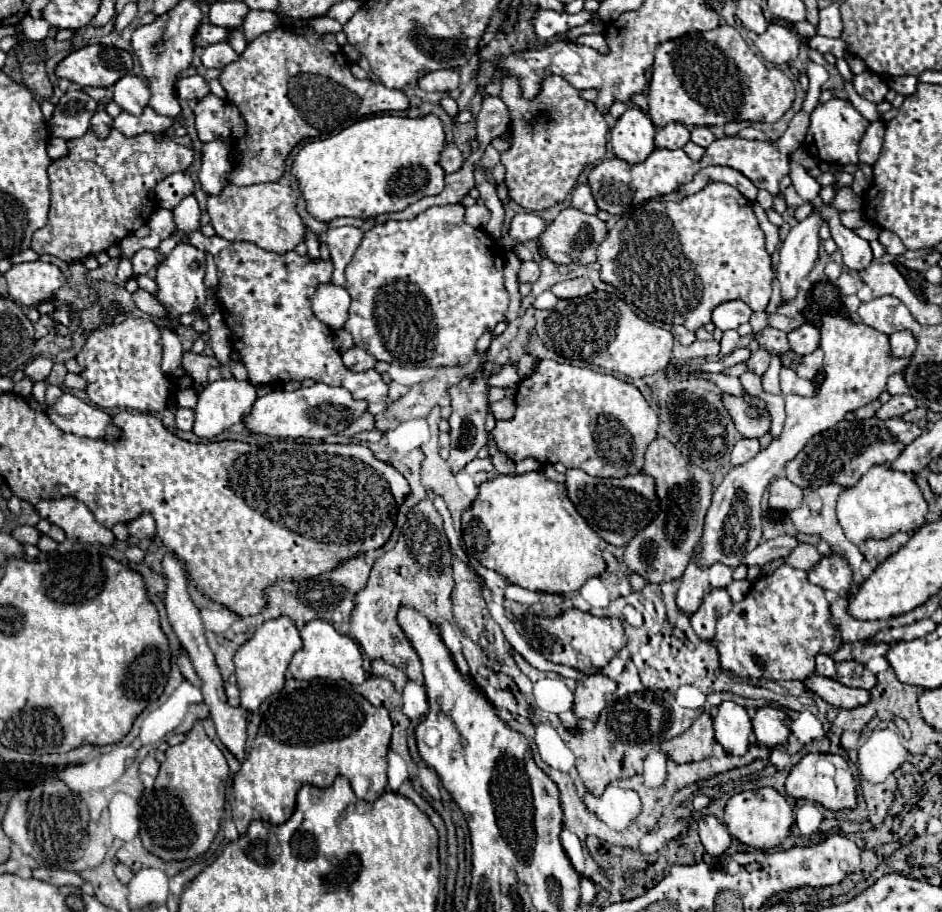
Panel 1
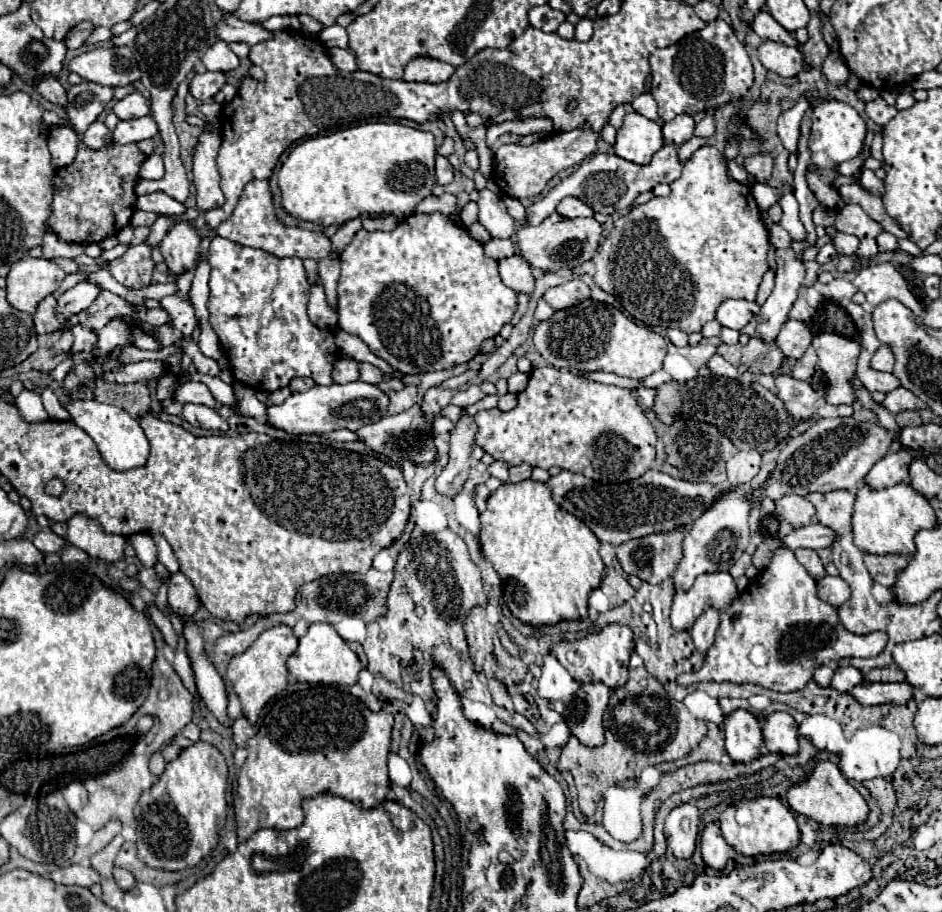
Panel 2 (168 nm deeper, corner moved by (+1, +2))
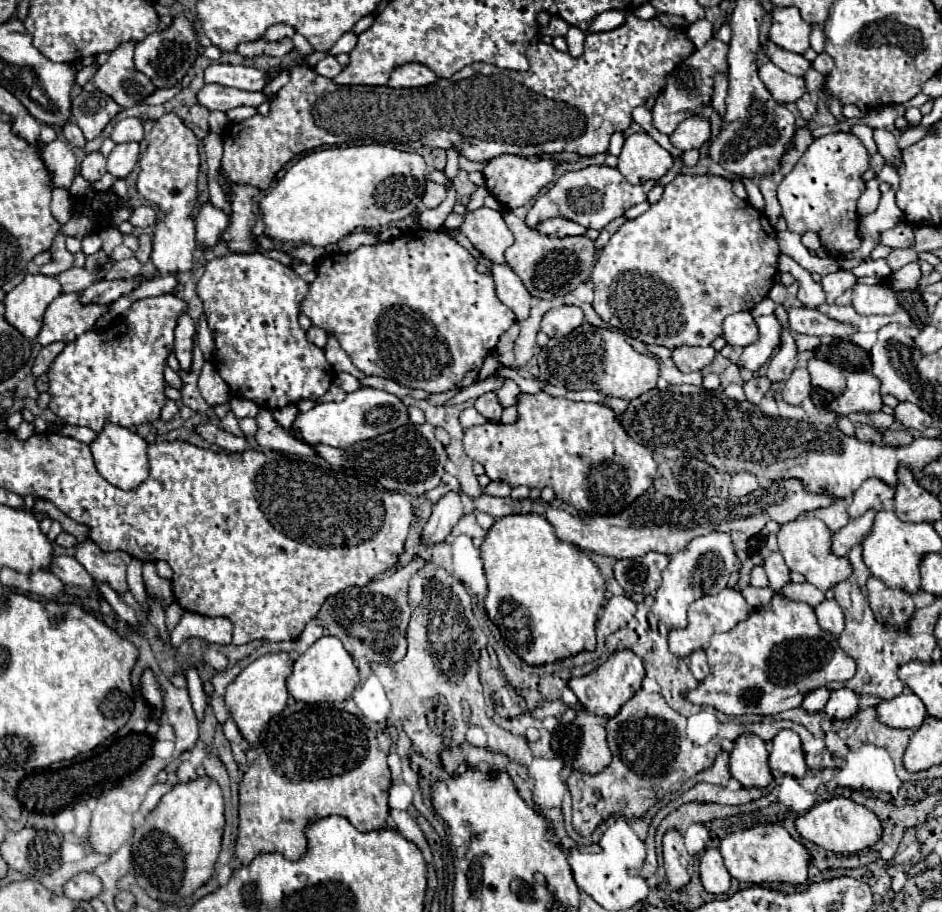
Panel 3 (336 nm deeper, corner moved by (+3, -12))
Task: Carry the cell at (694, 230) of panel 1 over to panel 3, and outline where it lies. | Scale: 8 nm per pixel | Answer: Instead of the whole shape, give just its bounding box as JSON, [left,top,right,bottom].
[592,174,778,348]

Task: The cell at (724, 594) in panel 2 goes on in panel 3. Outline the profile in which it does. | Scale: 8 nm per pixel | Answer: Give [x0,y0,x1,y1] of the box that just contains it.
[668,588,758,658]

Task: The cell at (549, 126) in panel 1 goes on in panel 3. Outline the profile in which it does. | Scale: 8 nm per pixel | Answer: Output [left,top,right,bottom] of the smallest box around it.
[484,154,556,208]

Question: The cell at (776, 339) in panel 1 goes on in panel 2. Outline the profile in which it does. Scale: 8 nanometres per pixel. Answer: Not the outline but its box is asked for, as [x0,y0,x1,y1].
[742,336,784,374]

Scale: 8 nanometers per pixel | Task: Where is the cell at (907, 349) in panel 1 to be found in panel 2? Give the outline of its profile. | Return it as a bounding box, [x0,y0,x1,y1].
[872,344,894,372]

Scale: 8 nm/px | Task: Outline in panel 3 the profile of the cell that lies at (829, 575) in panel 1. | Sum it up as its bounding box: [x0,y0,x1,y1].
[816,600,844,636]

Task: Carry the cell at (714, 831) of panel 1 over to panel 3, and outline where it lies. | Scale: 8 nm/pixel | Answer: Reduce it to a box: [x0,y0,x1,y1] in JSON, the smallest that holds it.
[700,848,730,896]

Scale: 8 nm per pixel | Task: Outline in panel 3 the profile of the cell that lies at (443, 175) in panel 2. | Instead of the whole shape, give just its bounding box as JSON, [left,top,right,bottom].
[422,182,446,208]

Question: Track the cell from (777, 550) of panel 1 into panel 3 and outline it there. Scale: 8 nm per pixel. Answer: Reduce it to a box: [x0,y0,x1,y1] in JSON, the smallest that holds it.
[832,510,874,556]

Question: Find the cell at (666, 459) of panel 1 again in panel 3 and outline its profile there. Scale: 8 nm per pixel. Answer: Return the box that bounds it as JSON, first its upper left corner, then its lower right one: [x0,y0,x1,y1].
[614,552,668,596]

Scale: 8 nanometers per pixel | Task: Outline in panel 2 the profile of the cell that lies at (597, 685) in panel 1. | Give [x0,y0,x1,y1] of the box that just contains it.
[564,682,610,746]

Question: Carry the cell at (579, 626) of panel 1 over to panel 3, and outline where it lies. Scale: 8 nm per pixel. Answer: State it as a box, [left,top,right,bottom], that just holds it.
[570,650,644,718]

